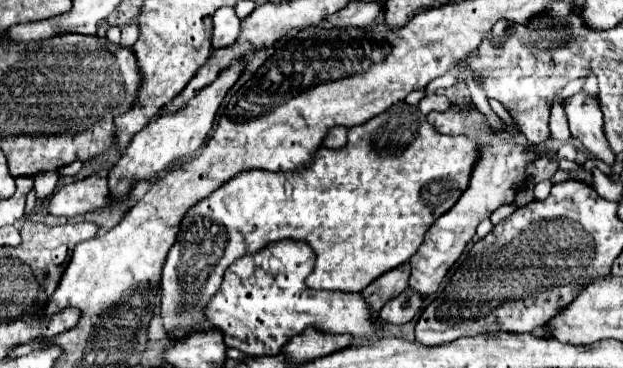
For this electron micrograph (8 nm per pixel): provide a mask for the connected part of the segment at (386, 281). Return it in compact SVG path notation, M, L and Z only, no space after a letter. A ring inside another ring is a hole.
M402 263L396 269L380 275L374 283L370 283L364 293L368 295L374 311L380 311L384 299L390 299L390 295L398 295L406 289L410 279L410 263Z

